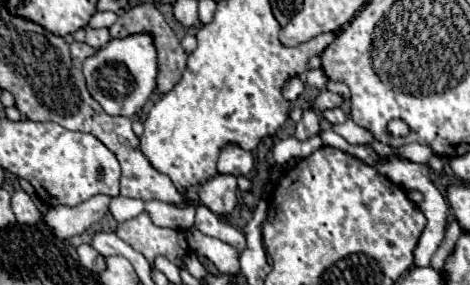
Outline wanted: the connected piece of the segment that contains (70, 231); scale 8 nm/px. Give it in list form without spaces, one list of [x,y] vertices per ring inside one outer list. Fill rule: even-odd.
[[[100,193],[80,203],[78,207],[50,207],[50,211],[44,215],[44,221],[58,237],[70,239],[74,237],[74,229],[78,229],[80,235],[92,223],[100,221],[108,213],[110,201],[112,201],[110,195]]]

